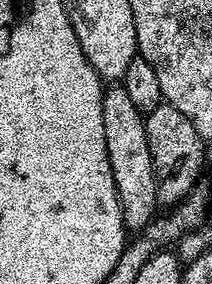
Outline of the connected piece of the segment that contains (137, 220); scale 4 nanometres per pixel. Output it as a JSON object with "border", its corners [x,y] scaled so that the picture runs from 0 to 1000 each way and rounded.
{"border":[[[528,296],[491,320],[481,352],[481,451],[500,451],[500,535],[557,662],[590,813],[656,817],[708,789],[745,750],[736,609],[708,563],[708,507],[689,507],[684,405],[613,352],[575,296]]]}

